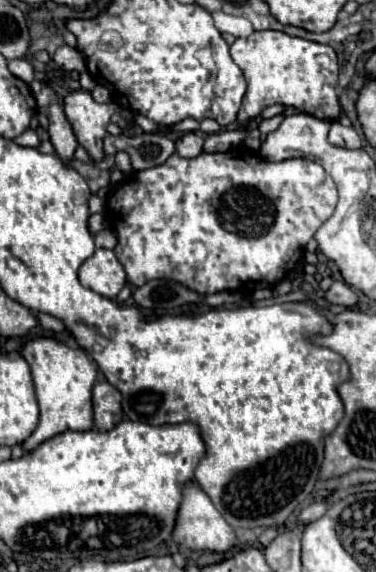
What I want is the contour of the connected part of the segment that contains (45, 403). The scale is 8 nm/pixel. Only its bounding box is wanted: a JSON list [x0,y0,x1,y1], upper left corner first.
[20,338,96,450]

